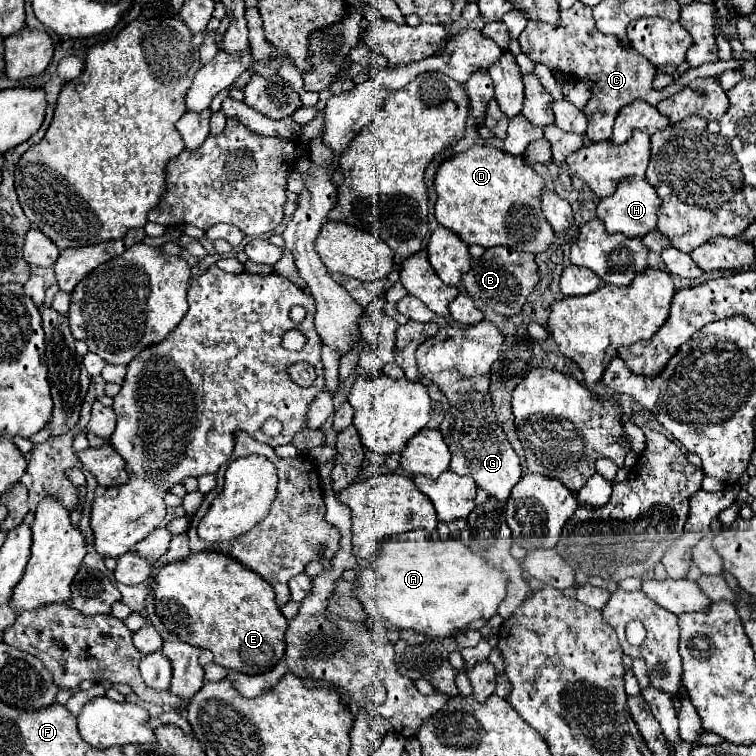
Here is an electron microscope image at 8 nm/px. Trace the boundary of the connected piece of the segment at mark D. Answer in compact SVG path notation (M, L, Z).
M471 146L439 166L435 190L437 222L455 232L469 246L507 246L519 252L543 254L557 240L541 212L545 180L521 156L505 154L493 146Z

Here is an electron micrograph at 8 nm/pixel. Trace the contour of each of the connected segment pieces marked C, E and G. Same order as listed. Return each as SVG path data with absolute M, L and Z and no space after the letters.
M575 2L569 10L561 10L561 26L537 26L535 22L527 22L525 30L519 36L519 44L521 52L529 56L533 62L543 62L551 70L571 74L575 80L581 80L591 88L593 98L585 108L585 116L589 120L587 136L595 142L610 139L615 116L621 110L621 106L627 106L635 100L643 100L649 102L651 106L657 106L659 100L671 96L672 85L673 93L674 89L679 92L695 78L717 77L725 70L739 70L744 64L742 60L733 59L705 63L697 68L690 68L678 81L673 81L661 90L655 90L653 88L653 78L657 74L655 66L647 58L641 58L641 54L637 54L635 50L623 48L617 42L617 38L601 34L595 28L591 8L581 6L581 2Z
M191 554L189 562L163 566L155 580L155 612L183 642L213 652L213 660L243 674L269 672L285 652L287 620L275 604L273 588L223 554Z
M481 322L477 326L441 326L437 334L429 336L417 348L417 368L421 376L439 386L449 402L439 430L451 450L451 470L455 474L473 476L477 486L487 490L489 496L507 502L509 490L521 480L521 464L497 422L489 394L489 372L499 358L503 340L503 332L493 322Z

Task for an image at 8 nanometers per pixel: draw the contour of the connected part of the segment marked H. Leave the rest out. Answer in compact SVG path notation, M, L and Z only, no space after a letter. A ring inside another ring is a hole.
M625 178L625 180L619 182L615 194L603 198L597 204L597 218L605 224L609 234L623 232L629 238L635 238L635 236L643 238L645 234L657 230L659 206L661 206L661 200L655 192L655 188L645 178Z

